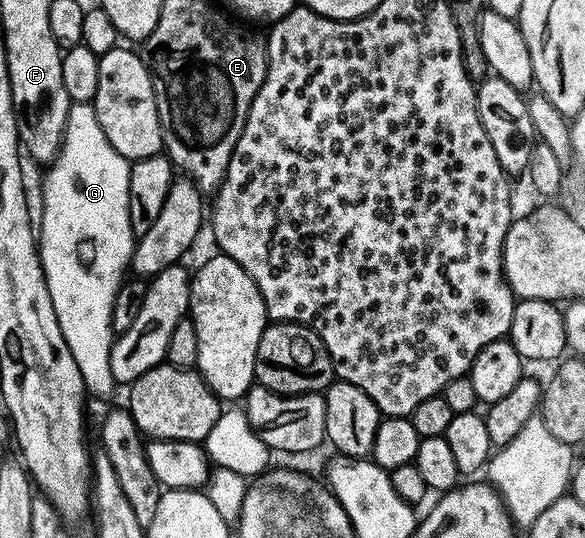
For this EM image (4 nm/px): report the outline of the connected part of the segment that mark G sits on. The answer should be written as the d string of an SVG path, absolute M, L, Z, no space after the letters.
M71 103L62 148L54 163L45 169L38 255L42 257L48 294L52 294L56 322L60 322L64 342L68 342L68 350L72 350L72 358L76 358L76 366L80 366L84 386L91 397L110 396L116 389L110 361L110 348L116 339L112 326L112 306L124 283L130 266L130 255L133 254L136 243L132 222L128 218L130 166L131 161L116 154L116 150L112 150L112 142L104 138L104 130L100 130L93 103Z

